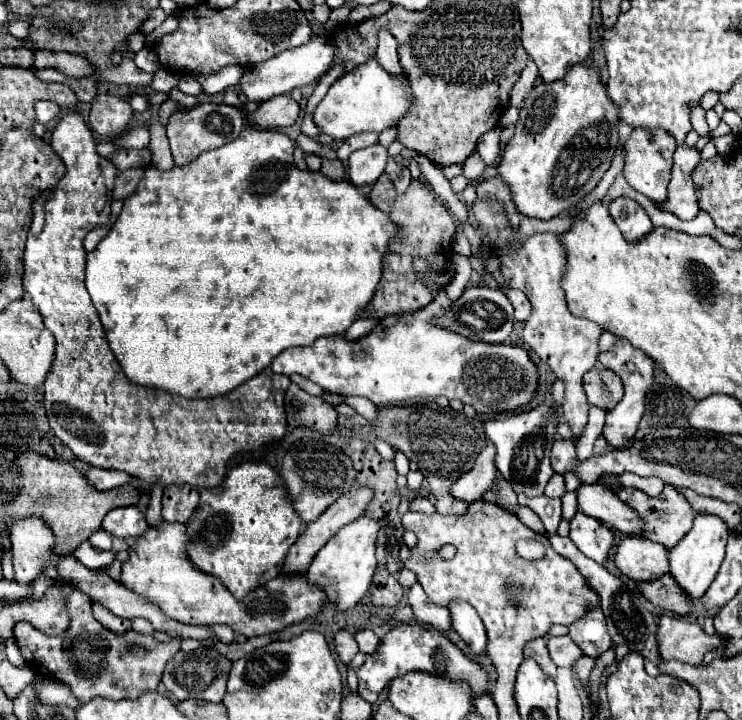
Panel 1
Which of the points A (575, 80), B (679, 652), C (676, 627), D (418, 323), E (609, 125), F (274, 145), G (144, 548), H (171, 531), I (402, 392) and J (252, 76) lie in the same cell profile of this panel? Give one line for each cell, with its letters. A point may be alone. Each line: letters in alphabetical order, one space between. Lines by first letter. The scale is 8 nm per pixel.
A E
B C
D I
F
G H
J

